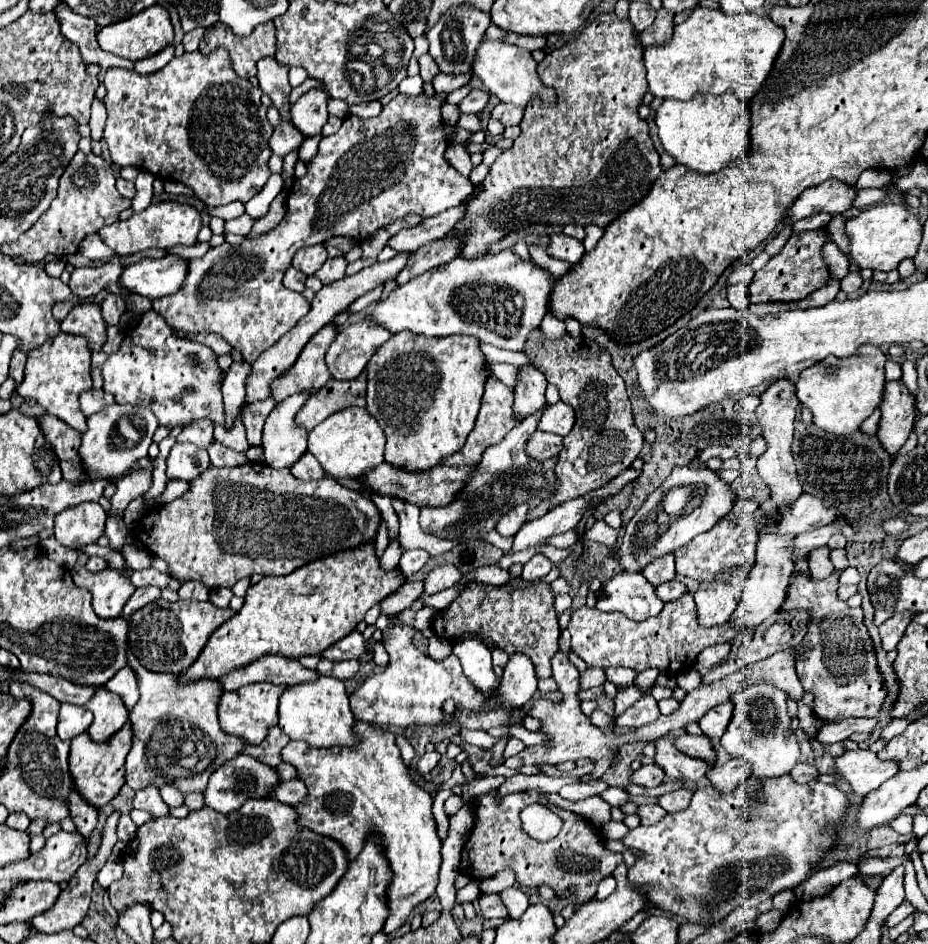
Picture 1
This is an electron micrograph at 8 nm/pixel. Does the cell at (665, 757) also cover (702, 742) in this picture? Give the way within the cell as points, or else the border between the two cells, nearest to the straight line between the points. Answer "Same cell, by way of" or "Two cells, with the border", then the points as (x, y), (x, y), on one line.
Two cells, with the border (673, 738), (673, 744), (678, 751), (713, 764)

